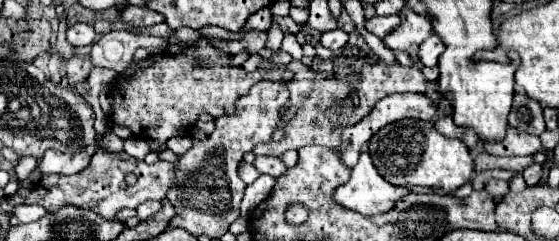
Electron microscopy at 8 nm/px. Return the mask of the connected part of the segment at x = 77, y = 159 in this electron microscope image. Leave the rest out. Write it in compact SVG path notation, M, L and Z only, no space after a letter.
M98 143L94 147L88 147L88 151L80 151L80 153L60 153L60 151L46 151L44 157L38 161L36 171L40 173L40 177L44 175L74 175L80 173L88 163L90 157L98 151Z

